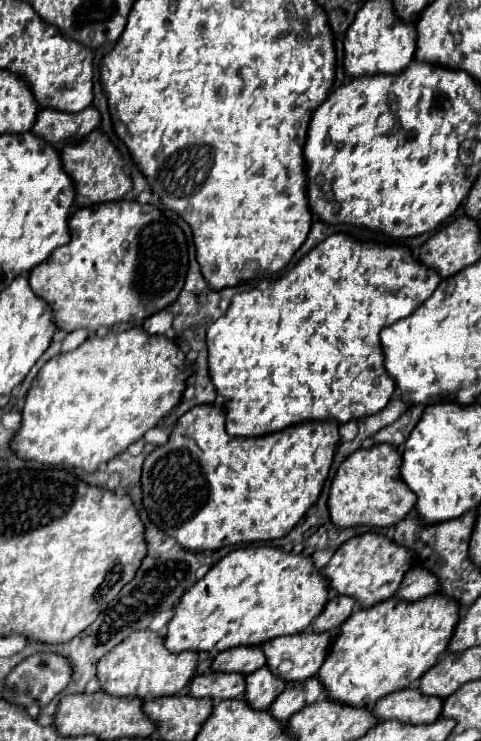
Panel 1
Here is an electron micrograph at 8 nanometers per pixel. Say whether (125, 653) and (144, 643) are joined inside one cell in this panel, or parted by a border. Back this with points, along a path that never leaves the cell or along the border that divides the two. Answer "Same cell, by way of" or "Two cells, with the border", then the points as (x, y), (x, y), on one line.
Same cell, by way of (132, 642)

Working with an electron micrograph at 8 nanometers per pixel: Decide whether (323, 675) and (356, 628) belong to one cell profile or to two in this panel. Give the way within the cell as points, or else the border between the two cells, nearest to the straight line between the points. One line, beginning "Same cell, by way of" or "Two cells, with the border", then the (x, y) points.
Same cell, by way of (336, 648)

